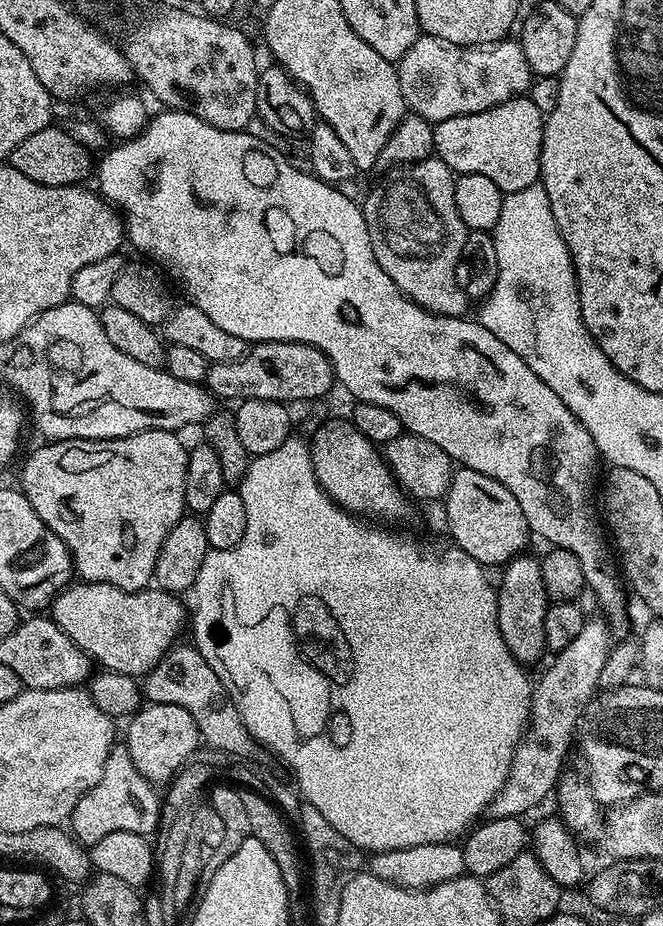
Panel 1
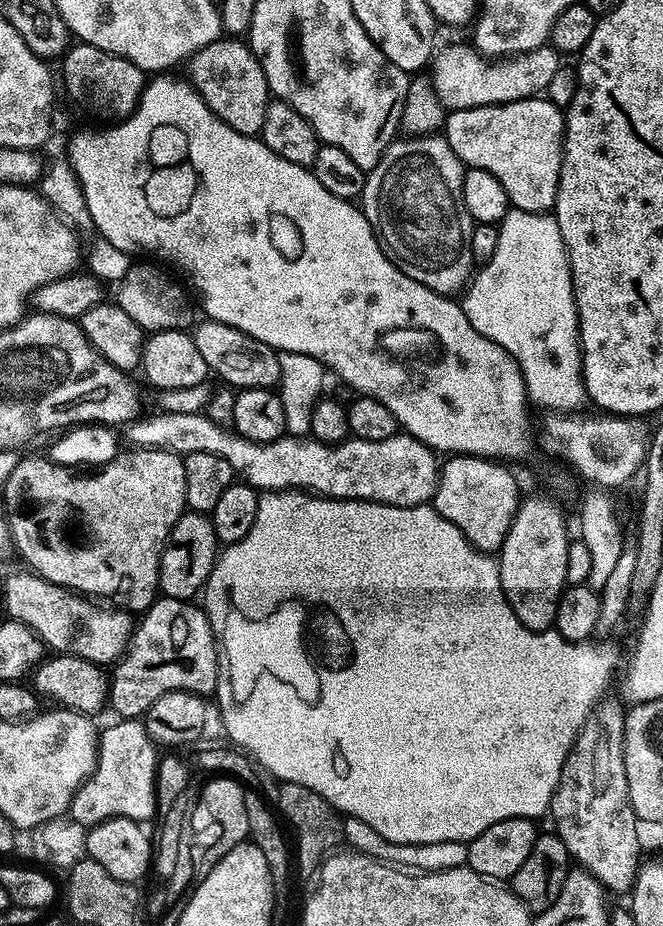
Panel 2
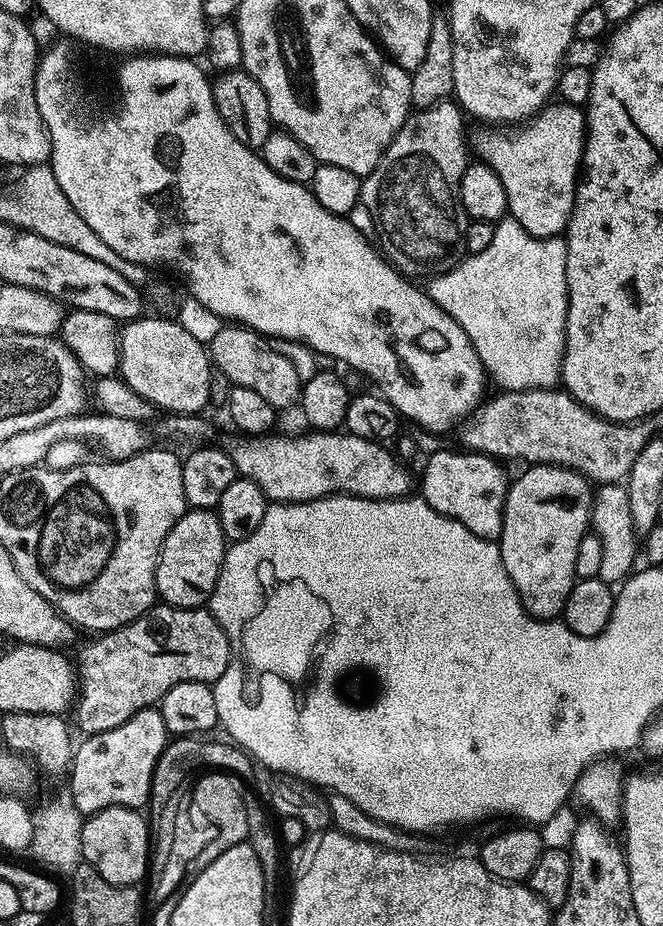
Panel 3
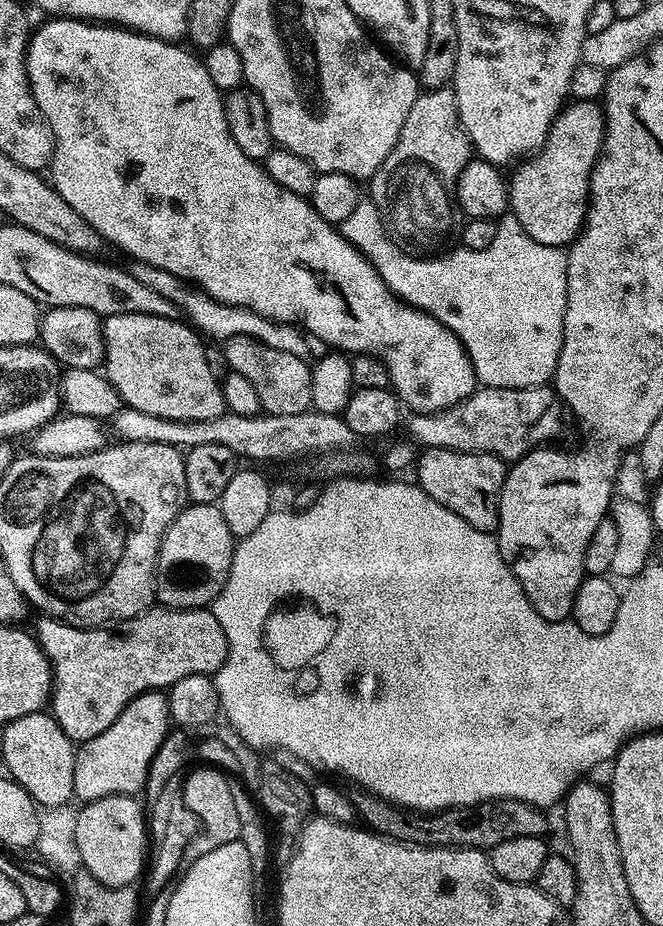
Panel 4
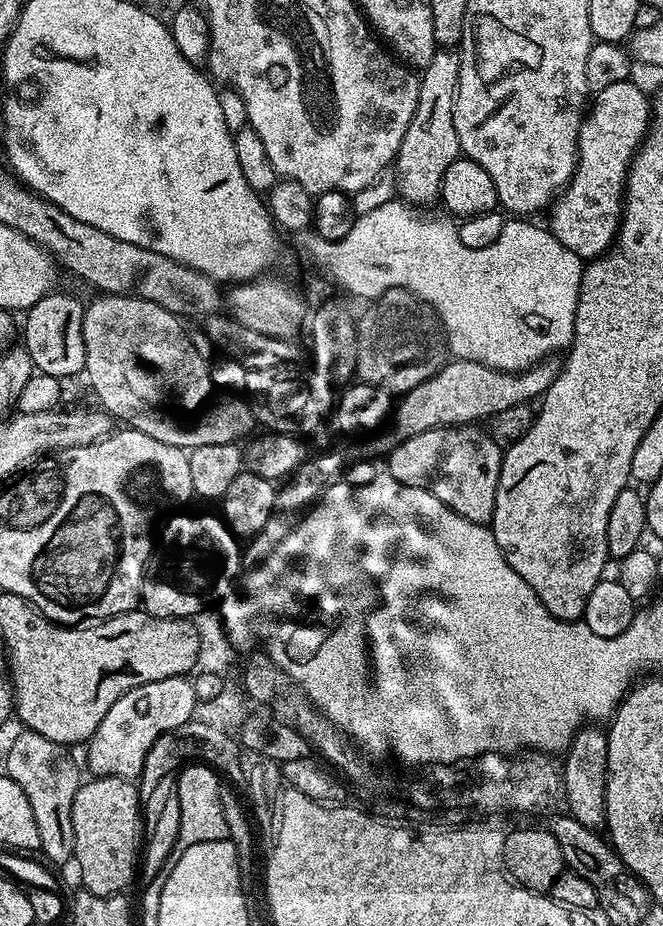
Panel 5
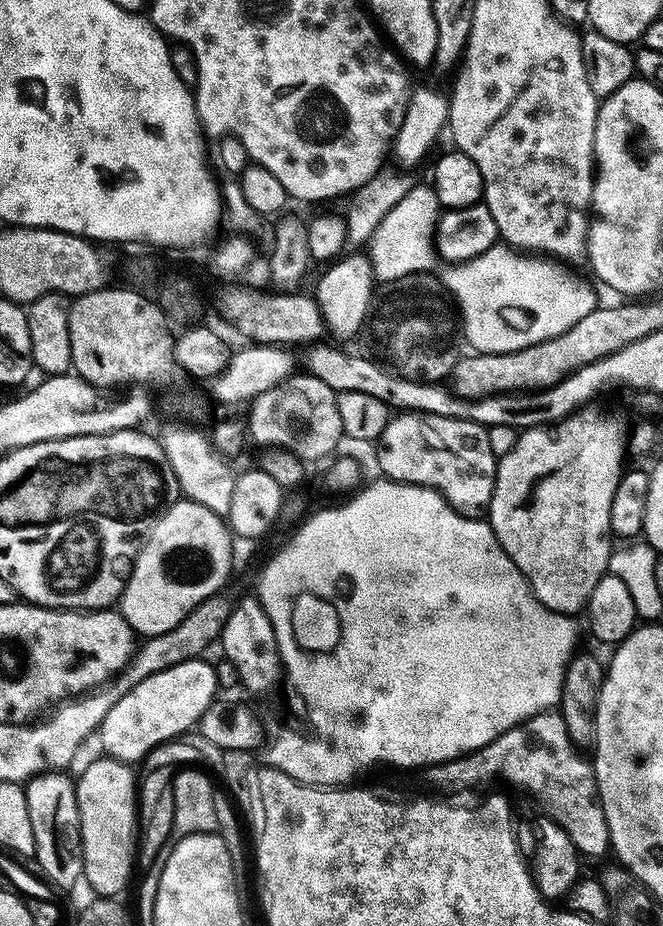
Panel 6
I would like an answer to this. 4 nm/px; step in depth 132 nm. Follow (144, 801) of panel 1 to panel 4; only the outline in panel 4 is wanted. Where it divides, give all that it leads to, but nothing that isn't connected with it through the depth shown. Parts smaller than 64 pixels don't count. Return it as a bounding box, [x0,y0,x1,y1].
[74,690,170,802]

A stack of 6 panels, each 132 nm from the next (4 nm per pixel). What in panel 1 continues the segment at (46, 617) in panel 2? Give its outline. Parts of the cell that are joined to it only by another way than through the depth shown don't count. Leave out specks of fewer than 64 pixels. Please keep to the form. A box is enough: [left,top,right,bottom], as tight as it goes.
[50,582,186,678]

